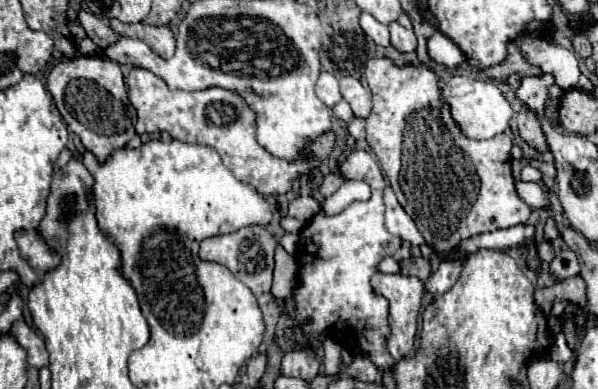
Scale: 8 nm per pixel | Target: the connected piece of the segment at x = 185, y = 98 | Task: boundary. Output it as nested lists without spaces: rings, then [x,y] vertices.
[[[133,68],[127,76],[129,86],[129,100],[137,110],[137,134],[143,132],[169,132],[175,140],[181,142],[195,142],[207,144],[215,148],[223,164],[235,174],[237,180],[253,186],[263,196],[285,196],[293,190],[295,182],[313,168],[319,168],[325,158],[333,152],[335,134],[325,132],[313,142],[307,142],[305,152],[297,154],[293,160],[273,158],[265,148],[257,142],[257,124],[255,112],[247,106],[245,98],[235,90],[225,88],[207,88],[199,92],[185,92],[185,90],[171,90],[159,76],[145,68]]]

